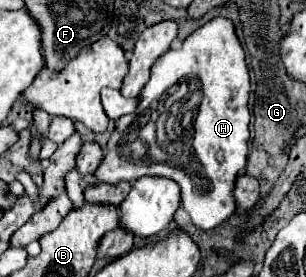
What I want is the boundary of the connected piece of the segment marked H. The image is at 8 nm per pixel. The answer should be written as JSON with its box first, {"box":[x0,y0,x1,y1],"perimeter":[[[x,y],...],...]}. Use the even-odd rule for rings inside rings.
{"box":[83,17,249,229],"perimeter":[[[217,17],[205,23],[201,29],[191,33],[181,47],[171,49],[161,55],[151,69],[151,77],[139,95],[139,105],[135,113],[125,115],[117,121],[107,147],[103,149],[101,165],[93,175],[83,177],[85,185],[109,183],[117,185],[121,181],[133,183],[145,175],[169,177],[181,187],[183,209],[189,213],[191,221],[199,229],[215,229],[227,221],[237,205],[233,197],[235,179],[239,169],[245,167],[249,149],[249,69],[245,65],[245,51],[239,45],[233,23],[229,19]],[[159,131],[165,131],[163,141],[159,141]]]}

